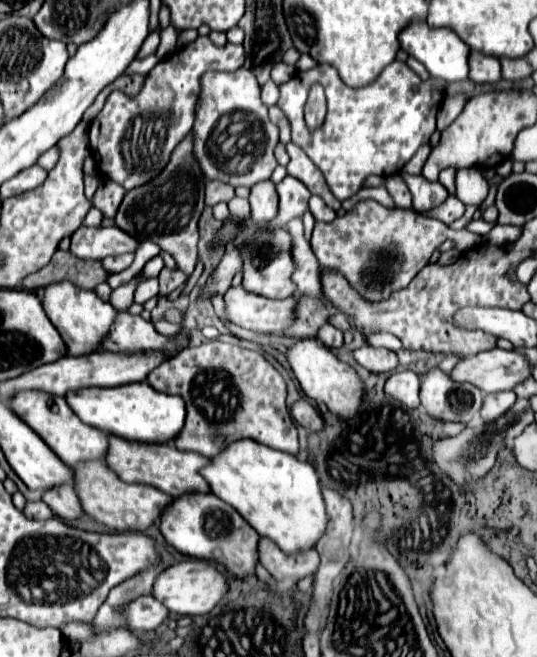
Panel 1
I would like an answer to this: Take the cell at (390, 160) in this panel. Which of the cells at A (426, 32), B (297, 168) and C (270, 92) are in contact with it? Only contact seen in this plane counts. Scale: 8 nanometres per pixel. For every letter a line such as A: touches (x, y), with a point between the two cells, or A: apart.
A: touches (439, 79)
B: touches (317, 168)
C: touches (278, 95)

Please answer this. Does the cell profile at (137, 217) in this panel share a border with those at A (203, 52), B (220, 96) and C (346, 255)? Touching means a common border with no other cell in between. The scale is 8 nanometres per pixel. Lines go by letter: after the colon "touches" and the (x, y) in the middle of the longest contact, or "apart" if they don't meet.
A: touches (164, 166)
B: touches (197, 158)
C: apart

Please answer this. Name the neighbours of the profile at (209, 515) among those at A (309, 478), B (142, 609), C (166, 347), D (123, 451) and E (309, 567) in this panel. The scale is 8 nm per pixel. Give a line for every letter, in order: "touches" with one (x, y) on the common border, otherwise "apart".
A: touches (237, 512)
B: apart
C: apart
D: touches (191, 493)
E: touches (258, 550)

